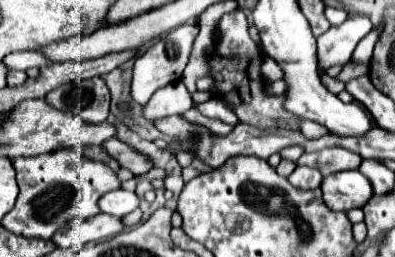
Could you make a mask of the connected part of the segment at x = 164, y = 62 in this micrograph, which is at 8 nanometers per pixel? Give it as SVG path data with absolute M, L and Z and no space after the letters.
M181 24L179 28L167 32L165 36L161 36L157 40L157 44L149 46L137 60L135 60L135 68L133 68L133 82L131 82L131 98L137 104L147 104L149 98L153 96L153 92L157 88L163 88L167 84L173 82L173 78L181 78L183 70L187 66L189 54L191 54L191 46L195 42L199 34L199 26L197 24Z

